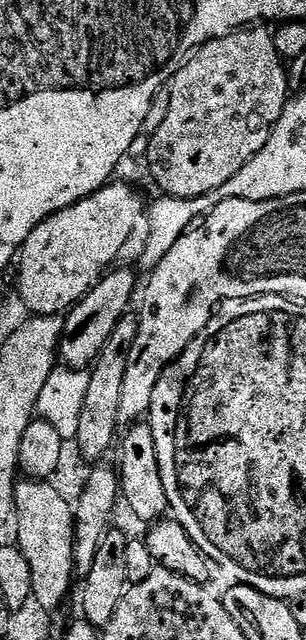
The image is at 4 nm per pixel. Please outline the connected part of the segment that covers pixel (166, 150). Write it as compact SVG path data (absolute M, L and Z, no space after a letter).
M248 25L238 31L231 31L229 34L221 36L220 39L210 39L207 44L198 48L188 58L187 62L179 68L175 78L171 80L169 84L171 100L167 103L167 112L164 113L159 128L152 133L151 144L147 147L147 163L151 166L151 175L155 178L156 185L163 190L164 196L172 199L203 199L207 197L210 191L218 192L241 169L245 169L245 165L254 155L261 153L261 149L265 149L265 145L275 129L275 122L281 117L281 113L285 109L289 92L287 92L287 71L283 68L286 67L285 60L277 51L274 34L270 30L267 32L263 27L266 26Z

